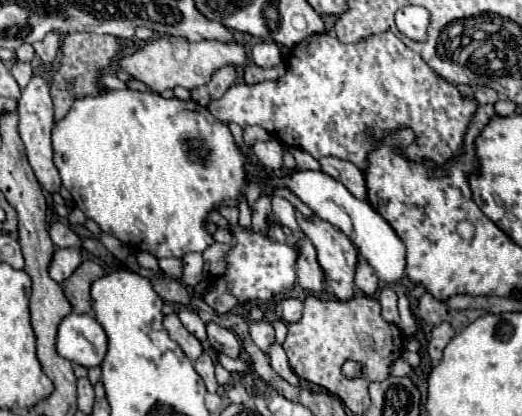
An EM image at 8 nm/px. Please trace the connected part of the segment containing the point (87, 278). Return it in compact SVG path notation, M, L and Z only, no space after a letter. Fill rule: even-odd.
M84 259L82 265L74 271L74 275L62 283L64 295L70 301L74 313L92 313L90 287L96 277L104 275L104 267L92 259Z

